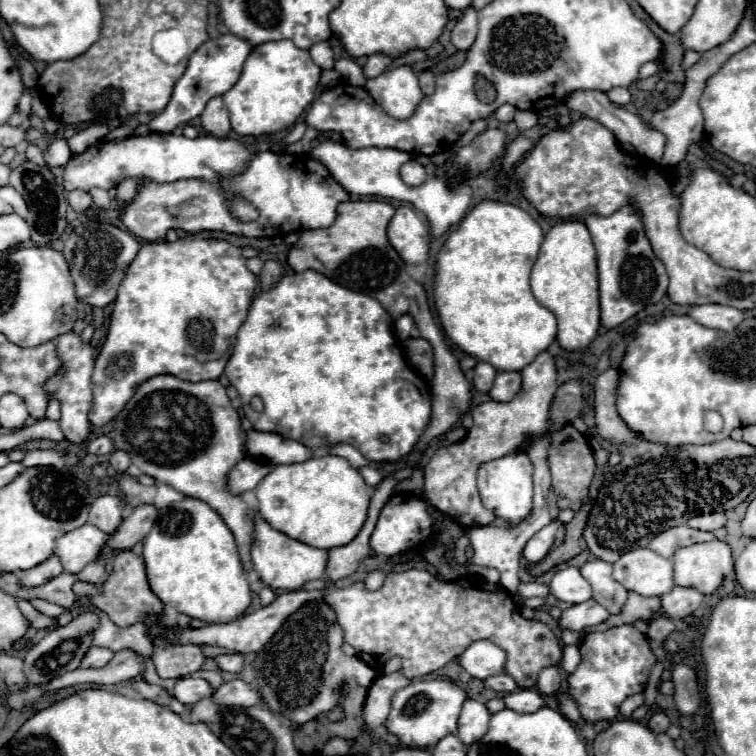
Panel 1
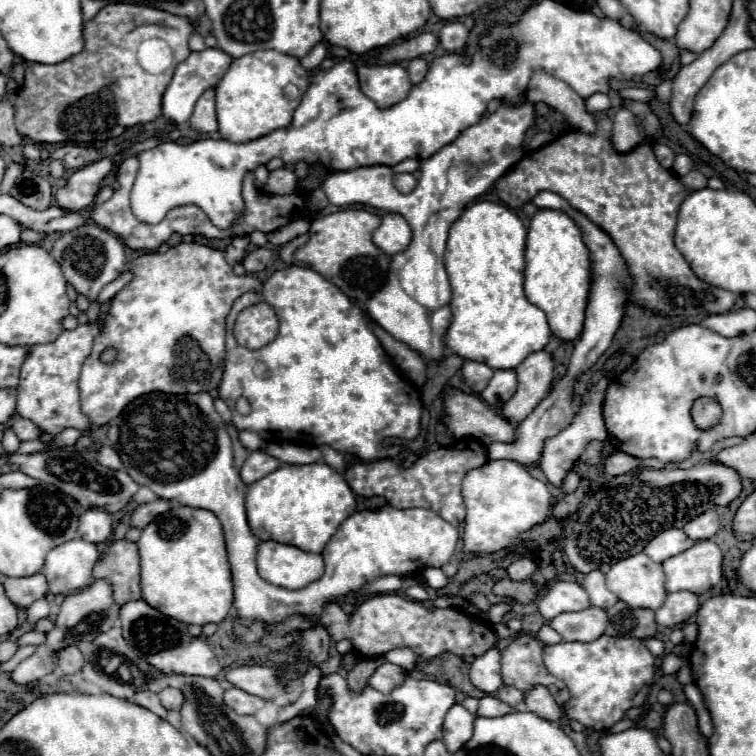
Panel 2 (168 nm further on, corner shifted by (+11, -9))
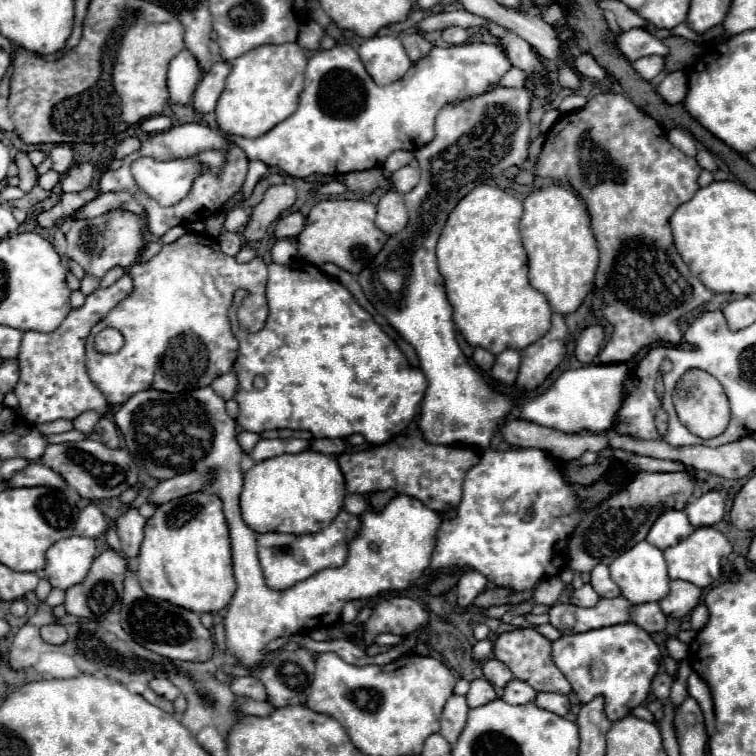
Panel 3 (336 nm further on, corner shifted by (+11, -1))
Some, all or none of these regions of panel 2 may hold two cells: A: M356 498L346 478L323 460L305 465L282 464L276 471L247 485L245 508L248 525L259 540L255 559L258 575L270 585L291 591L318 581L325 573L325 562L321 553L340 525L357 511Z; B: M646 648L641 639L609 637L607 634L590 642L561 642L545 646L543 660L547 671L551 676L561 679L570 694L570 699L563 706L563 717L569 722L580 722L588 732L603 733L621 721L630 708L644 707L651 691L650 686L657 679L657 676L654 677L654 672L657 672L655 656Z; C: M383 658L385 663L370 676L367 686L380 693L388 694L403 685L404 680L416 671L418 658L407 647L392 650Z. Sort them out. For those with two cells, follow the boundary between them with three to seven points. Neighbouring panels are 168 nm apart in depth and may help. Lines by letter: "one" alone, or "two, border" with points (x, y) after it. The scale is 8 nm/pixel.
A: two, border (259, 541), (272, 539), (292, 544), (307, 552), (320, 554)
B: one
C: two, border (385, 662), (402, 666), (410, 673)

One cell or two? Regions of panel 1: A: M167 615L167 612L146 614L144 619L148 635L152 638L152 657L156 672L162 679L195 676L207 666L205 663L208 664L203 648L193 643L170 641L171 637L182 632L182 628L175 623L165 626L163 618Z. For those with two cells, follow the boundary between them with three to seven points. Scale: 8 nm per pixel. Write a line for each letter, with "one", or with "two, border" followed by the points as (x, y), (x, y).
A: one

